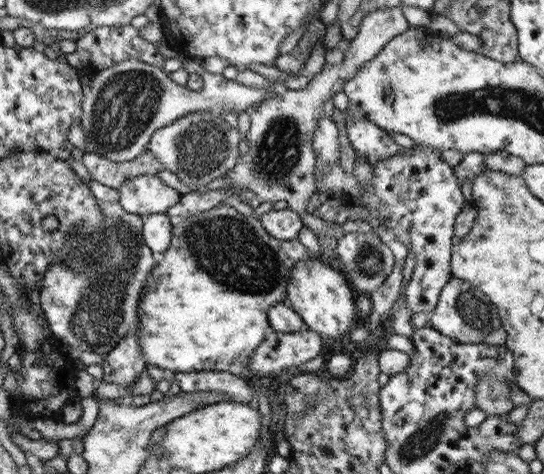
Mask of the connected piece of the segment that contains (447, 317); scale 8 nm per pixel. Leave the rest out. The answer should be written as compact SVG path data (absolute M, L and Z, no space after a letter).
M451 277L441 288L437 303L430 313L430 326L450 340L460 344L482 342L483 336L501 326L497 308L488 297L469 282Z

